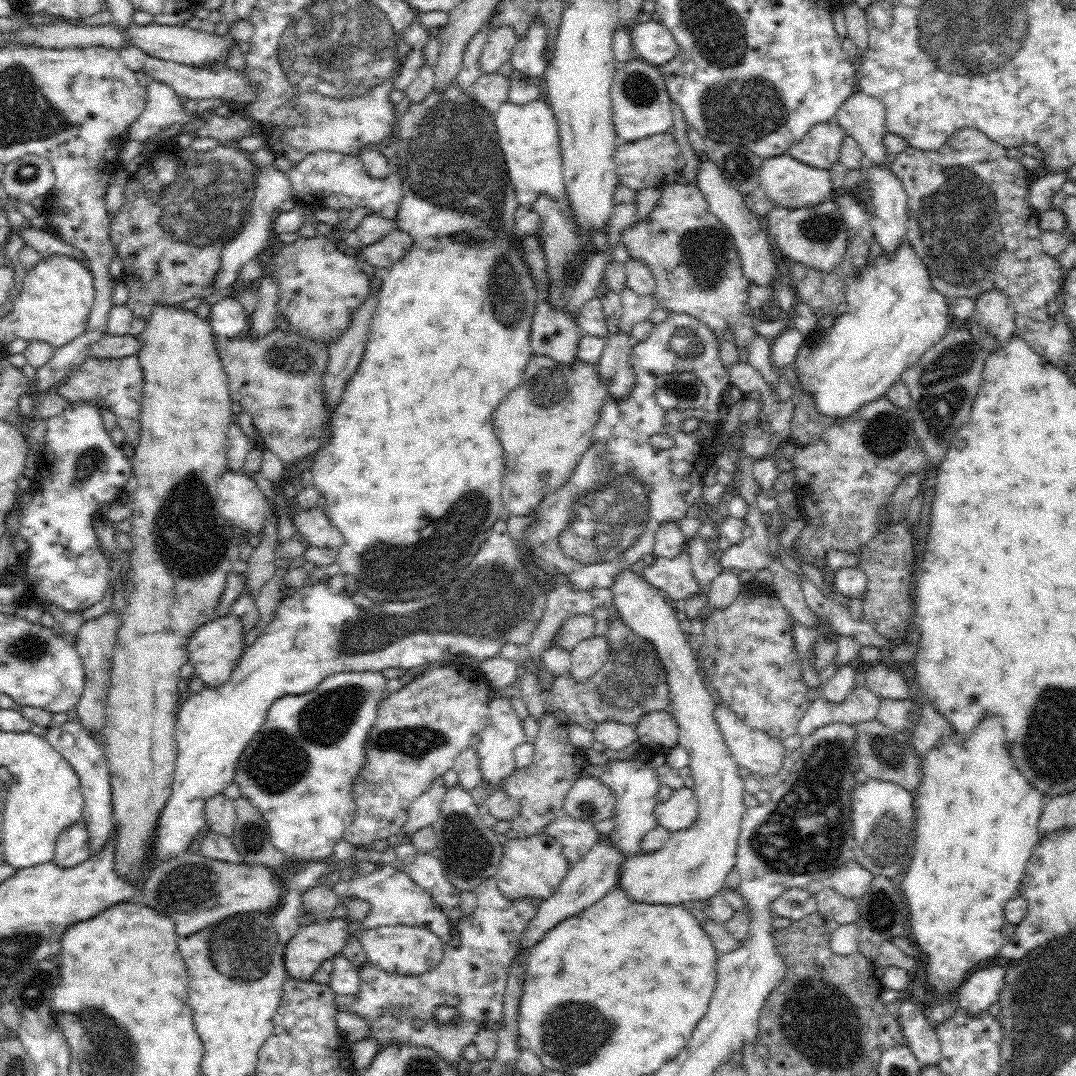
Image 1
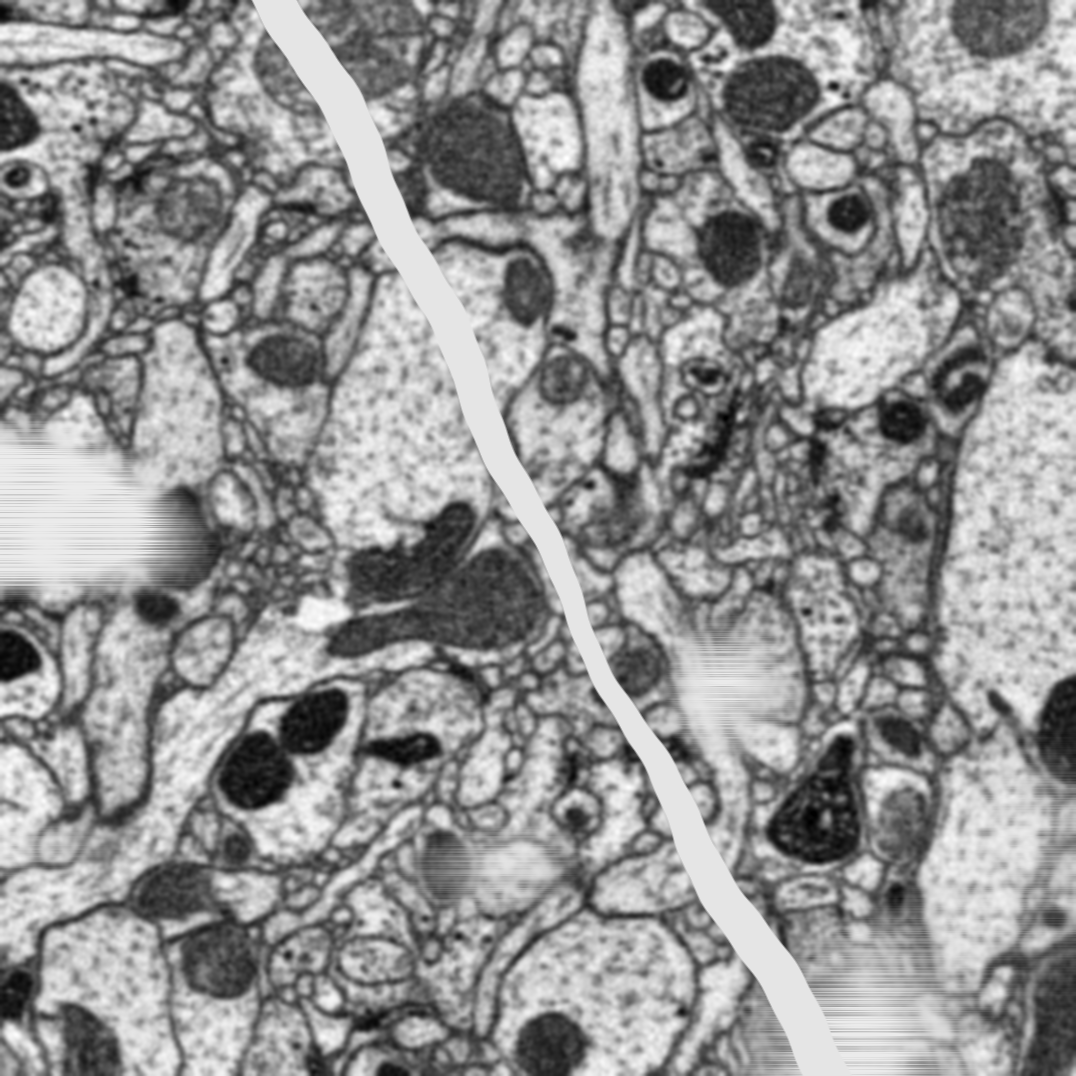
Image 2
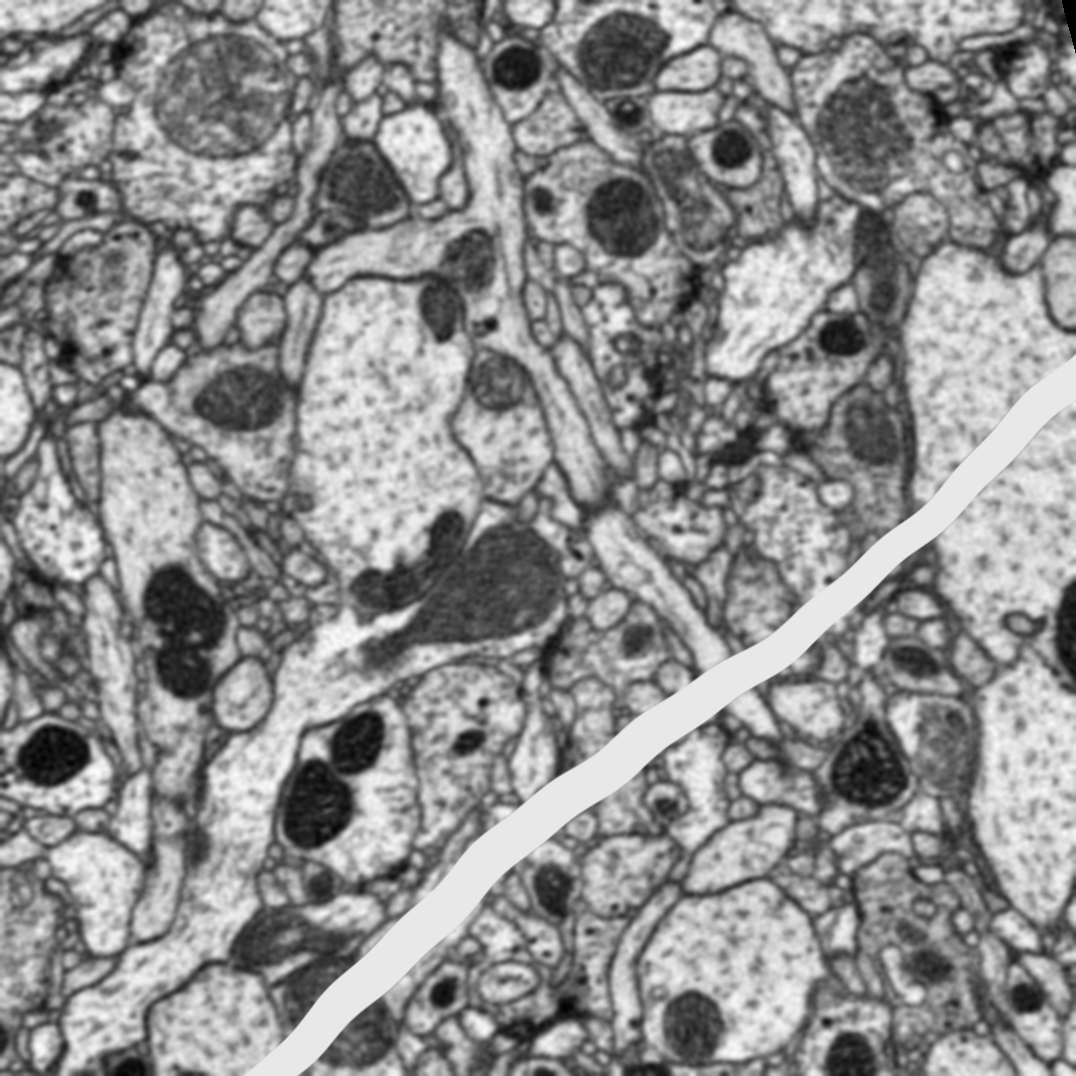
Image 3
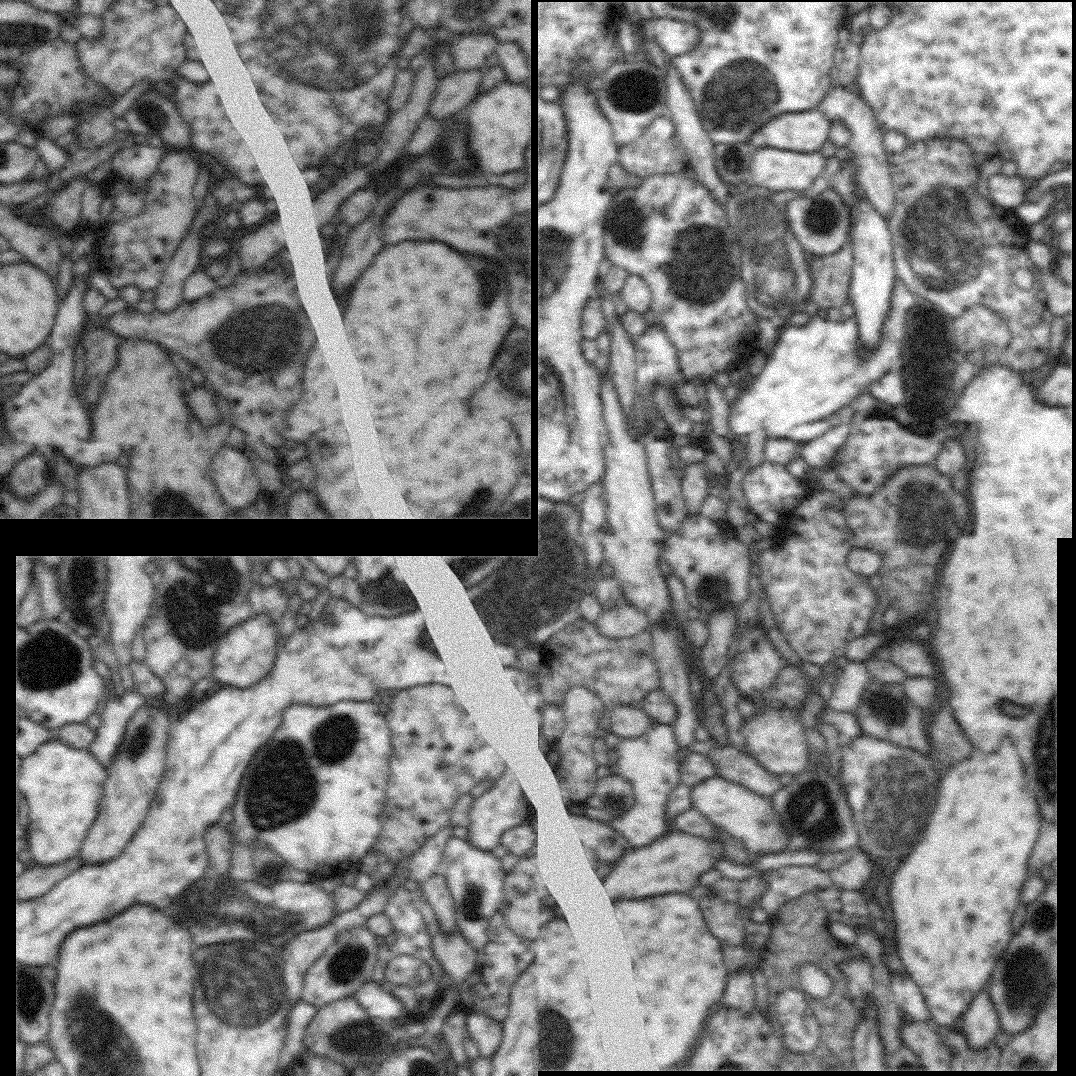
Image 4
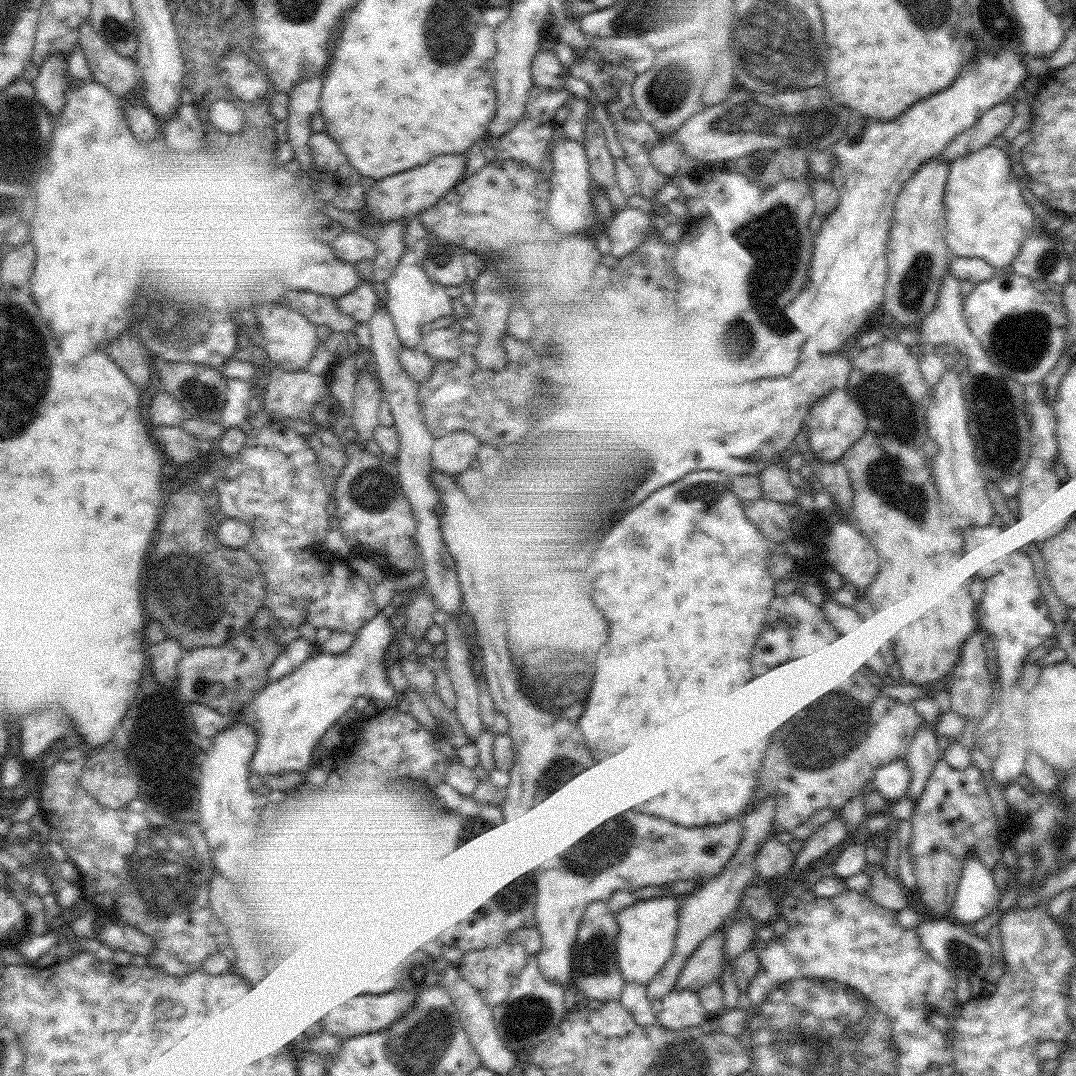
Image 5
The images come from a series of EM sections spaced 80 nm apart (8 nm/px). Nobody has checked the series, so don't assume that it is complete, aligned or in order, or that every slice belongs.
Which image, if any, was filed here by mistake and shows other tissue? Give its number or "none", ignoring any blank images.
none

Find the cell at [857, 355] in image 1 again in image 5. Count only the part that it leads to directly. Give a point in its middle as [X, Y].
[289, 716]

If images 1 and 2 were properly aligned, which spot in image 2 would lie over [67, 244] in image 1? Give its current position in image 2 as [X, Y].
[60, 247]

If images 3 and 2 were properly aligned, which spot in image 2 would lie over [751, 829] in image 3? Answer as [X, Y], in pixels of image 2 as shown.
[655, 865]

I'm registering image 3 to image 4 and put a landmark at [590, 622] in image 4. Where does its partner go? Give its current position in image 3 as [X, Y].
[582, 610]

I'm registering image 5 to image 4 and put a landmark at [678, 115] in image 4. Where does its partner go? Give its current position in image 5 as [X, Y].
[477, 1007]

